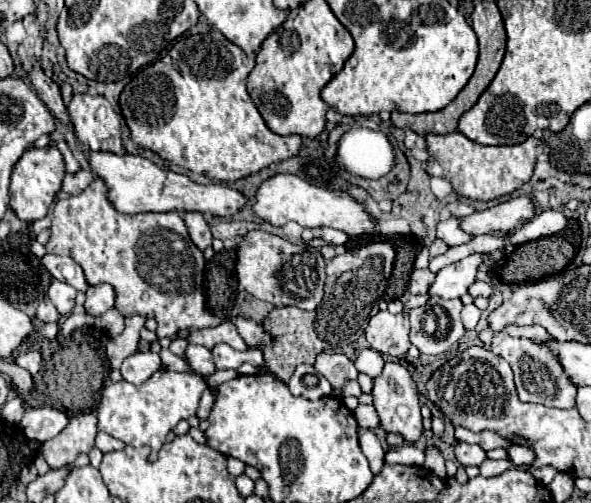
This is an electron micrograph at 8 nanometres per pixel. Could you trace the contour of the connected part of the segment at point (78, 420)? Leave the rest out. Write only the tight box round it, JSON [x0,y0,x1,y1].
[39,413,97,469]

